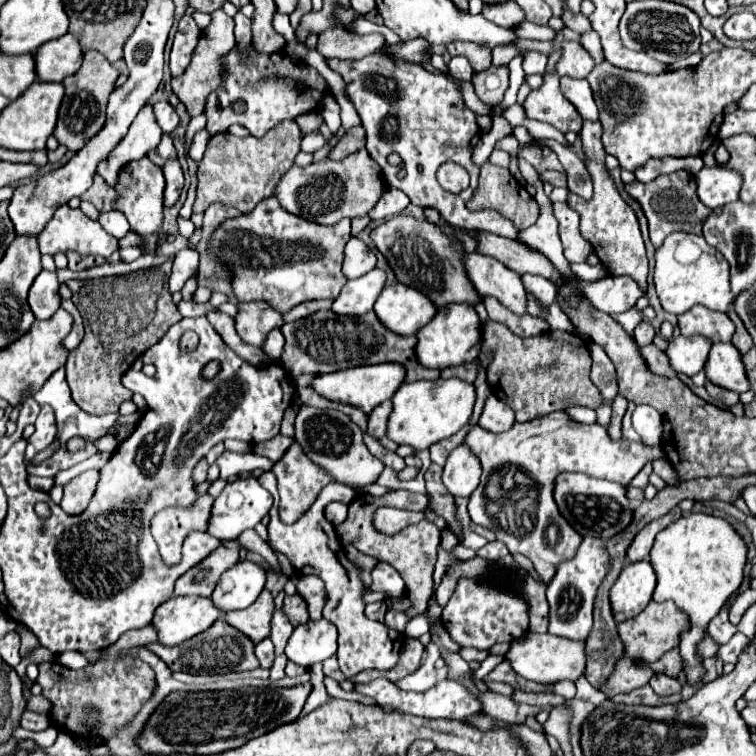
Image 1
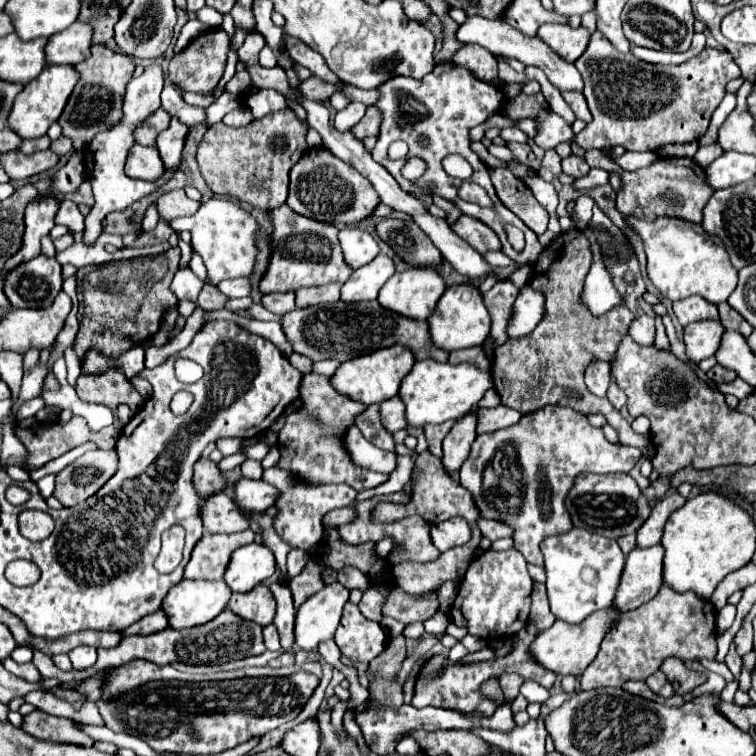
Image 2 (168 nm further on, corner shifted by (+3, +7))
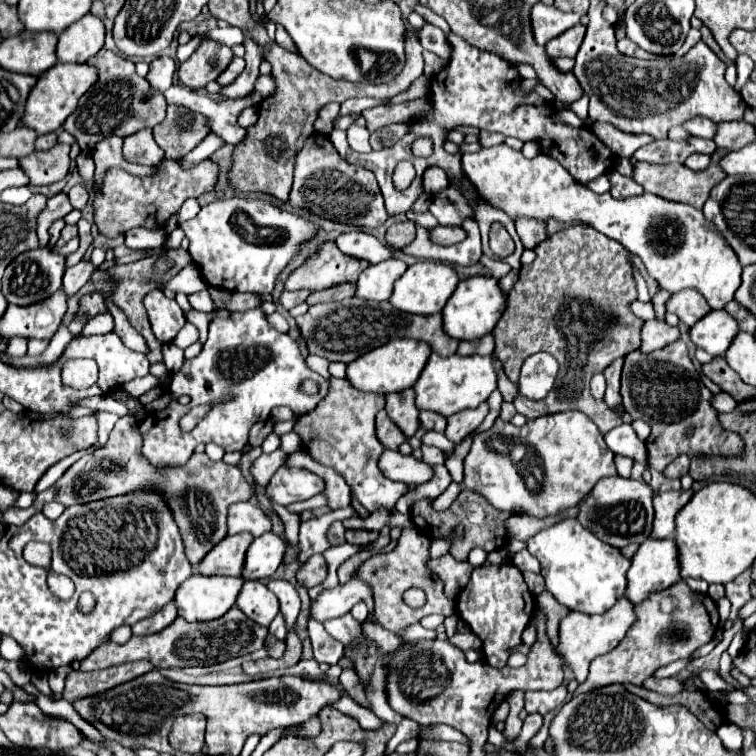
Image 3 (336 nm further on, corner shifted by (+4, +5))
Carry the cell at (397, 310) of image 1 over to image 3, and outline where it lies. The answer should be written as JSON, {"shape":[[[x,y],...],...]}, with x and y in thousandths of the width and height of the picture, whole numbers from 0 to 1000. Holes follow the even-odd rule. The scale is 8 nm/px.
{"shape":[[[558,344],[540,352],[540,357],[526,368],[513,399],[519,399],[524,410],[534,410],[542,415],[561,415],[561,418],[577,415],[587,407],[590,397],[598,392],[598,386],[603,384],[603,376],[606,376],[606,365],[598,352],[574,347],[574,344]]]}

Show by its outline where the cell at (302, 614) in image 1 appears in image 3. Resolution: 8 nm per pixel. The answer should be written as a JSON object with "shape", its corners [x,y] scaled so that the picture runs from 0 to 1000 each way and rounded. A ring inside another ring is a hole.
{"shape":[[[426,733],[410,735],[402,746],[397,746],[397,751],[392,757],[392,767],[402,778],[415,778],[415,775],[426,772],[429,765],[431,765],[431,741]]]}

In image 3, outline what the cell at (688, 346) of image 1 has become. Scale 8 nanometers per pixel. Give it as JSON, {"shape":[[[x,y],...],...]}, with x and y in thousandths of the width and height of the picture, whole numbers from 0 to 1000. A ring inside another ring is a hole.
{"shape":[[[942,410],[913,434],[913,450],[942,471],[958,471],[974,442],[974,423],[958,410]]]}

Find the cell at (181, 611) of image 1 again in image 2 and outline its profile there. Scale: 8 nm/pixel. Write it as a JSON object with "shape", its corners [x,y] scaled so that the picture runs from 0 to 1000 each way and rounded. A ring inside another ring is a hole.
{"shape":[[[239,767],[224,780],[213,804],[221,810],[226,831],[250,831],[290,815],[306,786],[295,767]]]}

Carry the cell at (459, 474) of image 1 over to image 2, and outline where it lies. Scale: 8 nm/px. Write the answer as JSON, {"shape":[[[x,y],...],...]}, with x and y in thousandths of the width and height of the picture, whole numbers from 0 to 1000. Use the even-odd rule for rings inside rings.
{"shape":[[[620,548],[602,558],[602,563],[594,569],[594,574],[586,582],[586,616],[591,624],[607,622],[610,614],[620,603],[620,593],[631,577],[628,571],[631,550]]]}

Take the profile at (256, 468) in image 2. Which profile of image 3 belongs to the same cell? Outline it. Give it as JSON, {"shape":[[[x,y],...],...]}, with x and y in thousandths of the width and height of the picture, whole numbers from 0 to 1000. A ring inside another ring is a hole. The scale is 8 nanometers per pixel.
{"shape":[[[365,595],[360,601],[347,601],[341,608],[336,608],[336,614],[331,616],[331,627],[333,627],[333,635],[341,640],[341,643],[352,643],[354,635],[360,632],[360,627],[376,614],[378,608],[378,598],[373,595]]]}

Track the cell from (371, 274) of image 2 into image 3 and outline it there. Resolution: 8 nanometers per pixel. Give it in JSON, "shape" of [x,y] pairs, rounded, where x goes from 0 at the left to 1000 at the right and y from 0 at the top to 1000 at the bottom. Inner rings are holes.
{"shape":[[[513,341],[503,349],[487,352],[471,373],[471,394],[481,397],[513,397],[519,389],[519,376],[537,360],[537,347],[526,341]]]}

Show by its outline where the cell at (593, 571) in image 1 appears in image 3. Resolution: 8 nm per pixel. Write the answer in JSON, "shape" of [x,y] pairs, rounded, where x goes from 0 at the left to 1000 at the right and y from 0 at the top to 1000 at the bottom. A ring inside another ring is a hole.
{"shape":[[[749,685],[696,717],[696,725],[717,749],[722,780],[751,807],[772,812],[799,812],[828,780],[828,754],[833,741],[802,717],[794,717],[762,685]]]}

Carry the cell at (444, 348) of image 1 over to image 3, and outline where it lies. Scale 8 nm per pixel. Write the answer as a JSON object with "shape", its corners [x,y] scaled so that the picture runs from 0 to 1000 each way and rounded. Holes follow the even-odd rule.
{"shape":[[[624,365],[619,370],[611,370],[585,410],[587,439],[603,450],[638,447],[640,442],[648,442],[651,434],[656,431],[659,421],[667,413],[667,399],[669,399],[669,392],[661,386],[659,373],[651,365],[643,365],[643,368]]]}

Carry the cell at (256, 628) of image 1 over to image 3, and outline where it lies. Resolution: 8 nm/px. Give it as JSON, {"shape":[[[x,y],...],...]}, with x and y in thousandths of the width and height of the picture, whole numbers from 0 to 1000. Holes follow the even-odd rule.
{"shape":[[[325,770],[317,780],[312,802],[344,828],[357,828],[368,812],[368,791],[347,770]]]}

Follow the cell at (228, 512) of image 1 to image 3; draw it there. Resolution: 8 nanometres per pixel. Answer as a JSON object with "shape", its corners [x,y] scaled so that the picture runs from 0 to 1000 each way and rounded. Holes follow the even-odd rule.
{"shape":[[[370,619],[354,638],[352,656],[362,667],[381,669],[386,664],[407,661],[407,659],[423,653],[426,646],[429,646],[429,638],[407,622]]]}

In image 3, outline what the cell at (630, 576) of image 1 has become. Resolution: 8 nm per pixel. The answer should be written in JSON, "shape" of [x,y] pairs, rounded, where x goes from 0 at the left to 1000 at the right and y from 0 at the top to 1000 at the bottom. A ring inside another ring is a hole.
{"shape":[[[857,712],[847,720],[833,743],[828,759],[828,791],[836,799],[847,799],[860,786],[868,786],[899,767],[897,762],[897,730],[892,712],[865,714]]]}

